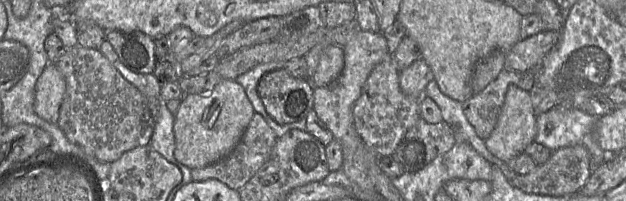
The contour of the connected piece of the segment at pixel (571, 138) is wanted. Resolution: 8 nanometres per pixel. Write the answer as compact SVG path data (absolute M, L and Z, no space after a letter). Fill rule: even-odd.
M557 104L537 116L537 134L534 140L553 152L563 147L584 146L590 154L593 171L609 155L599 146L595 137L597 119L572 105Z

